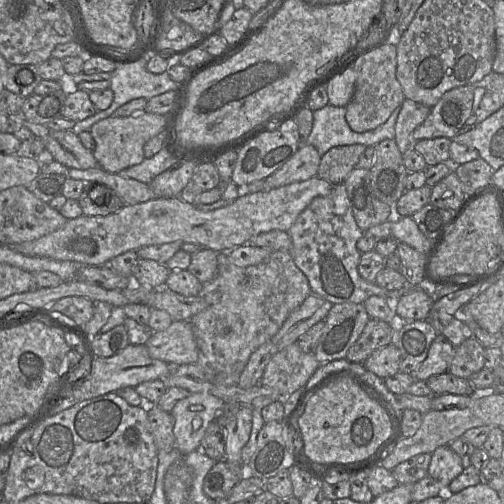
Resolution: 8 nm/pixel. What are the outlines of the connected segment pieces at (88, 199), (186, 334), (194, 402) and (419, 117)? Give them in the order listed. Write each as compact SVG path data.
M94 181L85 182L78 202L86 216L106 216L117 212L125 205L113 189Z
M174 320L170 326L153 332L146 343L149 355L171 366L197 363L198 346L190 321Z
M208 392L190 393L175 404L171 411L175 448L183 456L200 448L208 425L222 415L224 406L223 400Z
M405 99L395 124L394 140L404 155L413 148L413 131L424 122L430 113L429 107L413 100Z

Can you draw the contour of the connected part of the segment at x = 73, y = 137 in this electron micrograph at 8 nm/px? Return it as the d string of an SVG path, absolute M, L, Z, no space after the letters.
M51 130L46 140L46 149L56 161L68 168L90 169L99 167L93 152L82 144L78 135L72 130Z

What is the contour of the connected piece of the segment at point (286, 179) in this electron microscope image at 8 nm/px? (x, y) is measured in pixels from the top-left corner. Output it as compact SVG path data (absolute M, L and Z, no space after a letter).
M302 143L297 152L279 170L265 179L265 190L317 176L320 160L321 156L314 146Z

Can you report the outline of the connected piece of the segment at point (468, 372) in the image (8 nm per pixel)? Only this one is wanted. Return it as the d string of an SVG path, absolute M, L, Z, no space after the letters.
M468 336L456 347L448 372L469 379L484 368L485 349L476 338Z

